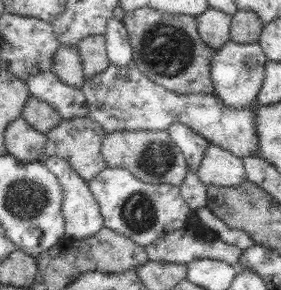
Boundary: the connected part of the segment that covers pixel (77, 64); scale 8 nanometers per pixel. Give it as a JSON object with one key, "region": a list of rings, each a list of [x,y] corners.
{"region":[[[59,44],[59,48],[52,58],[52,71],[58,78],[64,81],[64,84],[72,88],[82,88],[85,76],[83,71],[82,60],[80,60],[74,46]]]}

